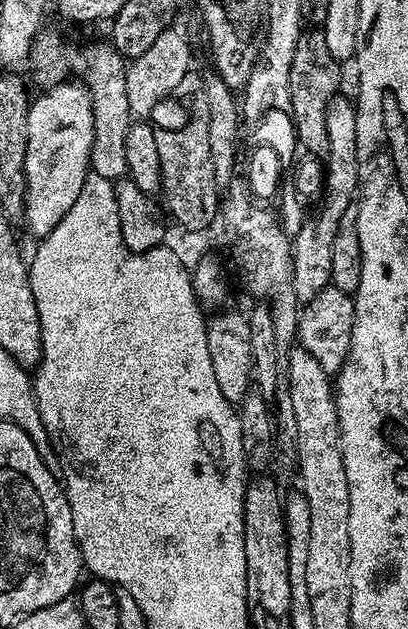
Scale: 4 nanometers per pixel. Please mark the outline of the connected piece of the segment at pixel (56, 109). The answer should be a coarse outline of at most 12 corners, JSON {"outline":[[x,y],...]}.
{"outline":[[86,85],[29,108],[25,223],[53,232],[81,196],[95,143]]}

